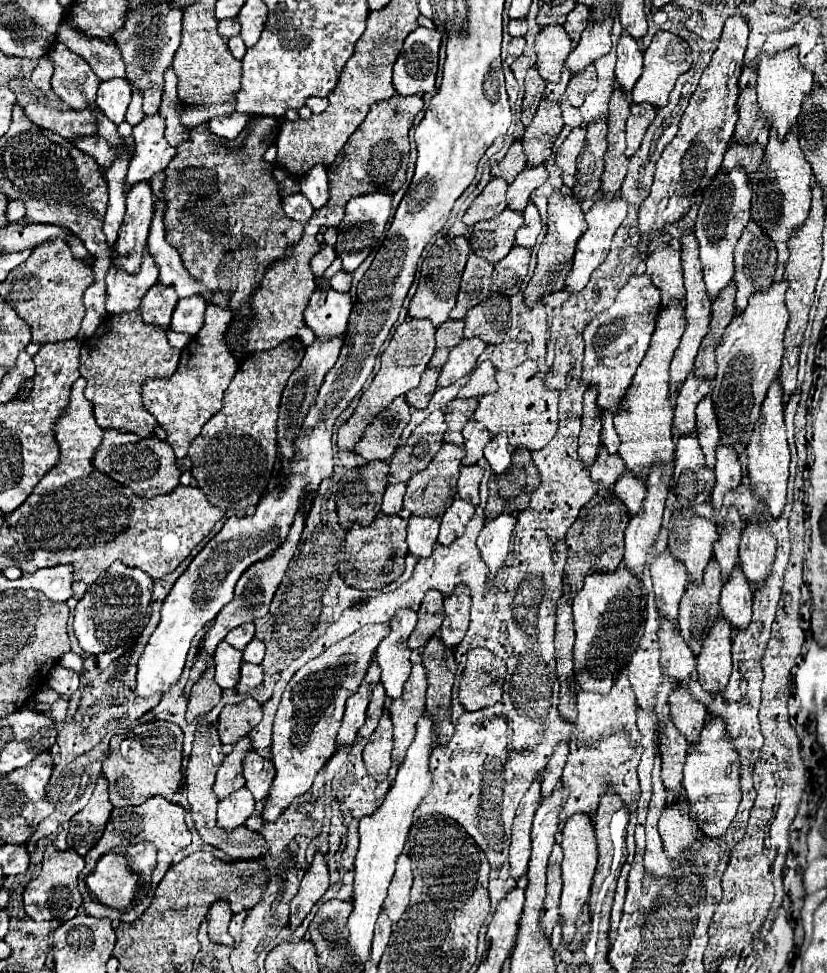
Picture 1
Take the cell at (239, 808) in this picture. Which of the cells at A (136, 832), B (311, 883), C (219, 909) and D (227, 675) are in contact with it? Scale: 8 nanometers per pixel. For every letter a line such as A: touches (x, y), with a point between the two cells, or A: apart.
A: apart
B: apart
C: apart
D: apart

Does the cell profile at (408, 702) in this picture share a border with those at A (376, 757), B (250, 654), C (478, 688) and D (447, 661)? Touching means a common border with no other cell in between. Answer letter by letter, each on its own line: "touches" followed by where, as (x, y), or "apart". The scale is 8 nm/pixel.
A: touches (393, 737)
B: apart
C: apart
D: touches (426, 685)

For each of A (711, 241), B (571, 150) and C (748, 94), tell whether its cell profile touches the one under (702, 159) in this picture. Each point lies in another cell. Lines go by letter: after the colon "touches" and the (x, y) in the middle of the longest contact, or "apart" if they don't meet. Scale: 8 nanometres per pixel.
A: touches (710, 180)
B: apart
C: touches (737, 116)

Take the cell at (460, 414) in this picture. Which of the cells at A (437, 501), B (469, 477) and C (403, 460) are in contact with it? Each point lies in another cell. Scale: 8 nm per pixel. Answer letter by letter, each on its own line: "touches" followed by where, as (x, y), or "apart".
A: touches (452, 443)
B: apart
C: touches (446, 424)

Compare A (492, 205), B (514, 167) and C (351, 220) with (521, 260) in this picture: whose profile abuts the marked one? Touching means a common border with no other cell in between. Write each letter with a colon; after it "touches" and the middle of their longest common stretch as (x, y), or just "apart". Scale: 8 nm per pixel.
A: apart
B: apart
C: apart

